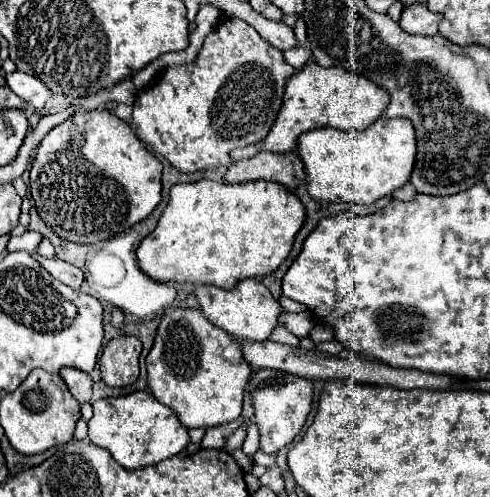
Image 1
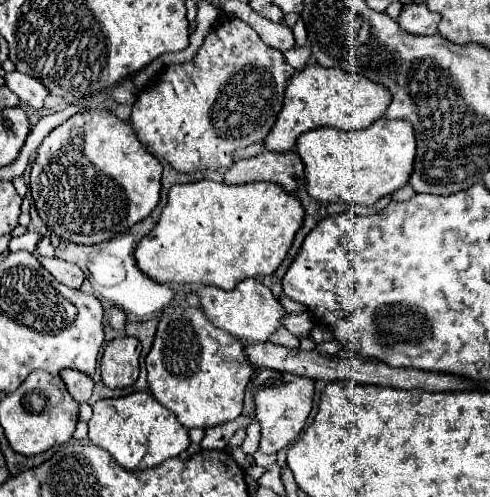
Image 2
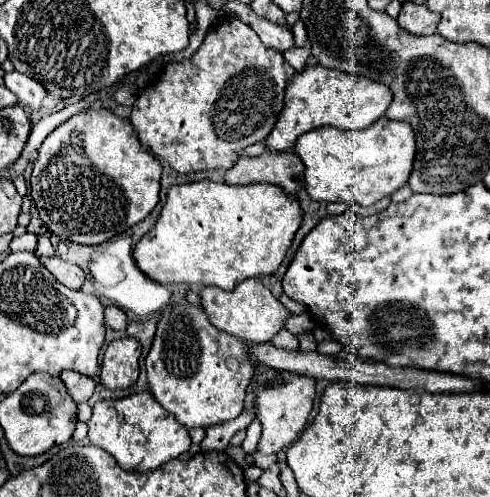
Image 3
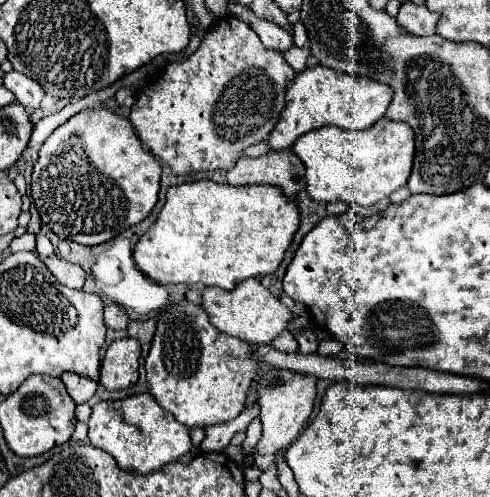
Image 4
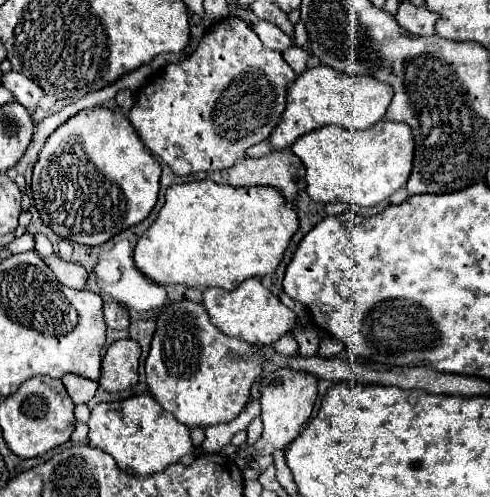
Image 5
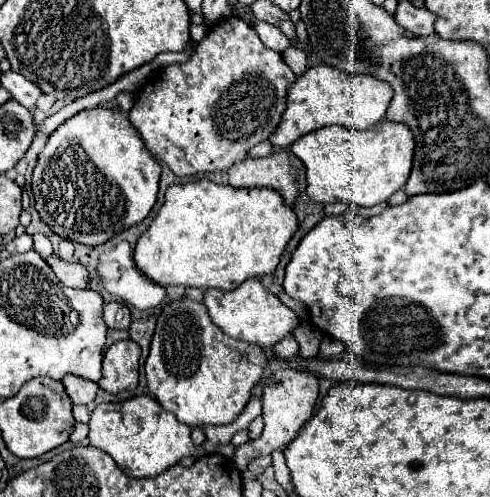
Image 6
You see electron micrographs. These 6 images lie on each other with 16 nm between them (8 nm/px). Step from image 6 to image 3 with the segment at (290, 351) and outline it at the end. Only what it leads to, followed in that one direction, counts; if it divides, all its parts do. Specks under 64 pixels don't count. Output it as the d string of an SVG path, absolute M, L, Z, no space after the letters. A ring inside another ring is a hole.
M280 330L274 338L272 338L272 344L278 344L282 350L296 350L298 348L298 340L296 336L292 336L292 332L288 330Z

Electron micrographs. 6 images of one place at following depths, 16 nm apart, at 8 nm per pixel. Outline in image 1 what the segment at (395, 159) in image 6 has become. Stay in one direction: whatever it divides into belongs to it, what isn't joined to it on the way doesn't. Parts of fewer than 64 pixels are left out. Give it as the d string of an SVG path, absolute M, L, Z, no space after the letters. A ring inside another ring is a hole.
M382 116L370 124L370 128L360 132L336 128L316 128L304 132L296 150L306 166L308 194L314 200L370 206L410 180L416 156L416 136L410 120L390 120Z

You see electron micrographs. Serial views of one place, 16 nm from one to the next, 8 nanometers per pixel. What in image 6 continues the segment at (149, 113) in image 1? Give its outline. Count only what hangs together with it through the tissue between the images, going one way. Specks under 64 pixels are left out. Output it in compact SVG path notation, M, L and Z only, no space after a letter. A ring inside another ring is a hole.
M232 16L208 28L204 40L196 46L196 52L188 62L170 64L150 78L140 88L128 118L150 154L168 164L176 176L228 170L232 164L244 160L250 148L272 136L280 124L286 108L286 92L294 80L296 76L282 60L282 54L266 48L248 22Z

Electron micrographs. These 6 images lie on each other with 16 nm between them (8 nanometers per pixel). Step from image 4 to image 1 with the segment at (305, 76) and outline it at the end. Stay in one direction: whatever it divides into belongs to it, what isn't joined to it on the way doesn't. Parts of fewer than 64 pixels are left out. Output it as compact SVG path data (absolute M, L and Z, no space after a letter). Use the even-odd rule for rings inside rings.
M306 64L302 70L288 78L282 112L278 114L276 124L270 128L262 146L270 152L290 152L296 148L300 134L322 126L340 130L364 130L384 114L388 104L388 90L376 86L364 76L344 72L342 68L338 70L324 68L320 64Z

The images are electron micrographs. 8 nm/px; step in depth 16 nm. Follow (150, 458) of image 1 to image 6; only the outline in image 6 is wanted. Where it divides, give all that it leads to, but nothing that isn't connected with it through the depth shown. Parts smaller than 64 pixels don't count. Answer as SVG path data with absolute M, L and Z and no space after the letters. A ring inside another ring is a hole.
M134 396L116 404L98 404L88 426L90 444L110 454L118 468L130 478L152 478L176 466L182 458L206 456L206 450L192 442L192 428L176 420L150 396Z

